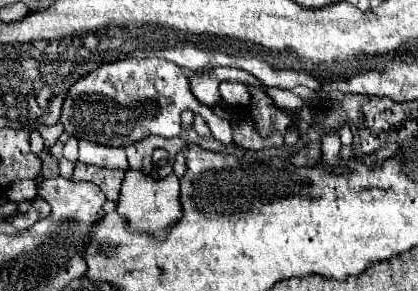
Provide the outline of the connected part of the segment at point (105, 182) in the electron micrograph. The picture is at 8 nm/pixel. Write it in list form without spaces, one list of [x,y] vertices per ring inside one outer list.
[[[76,165],[72,173],[72,181],[90,181],[98,185],[110,201],[118,201],[120,187],[124,181],[124,173],[118,169],[106,169],[96,165]]]

